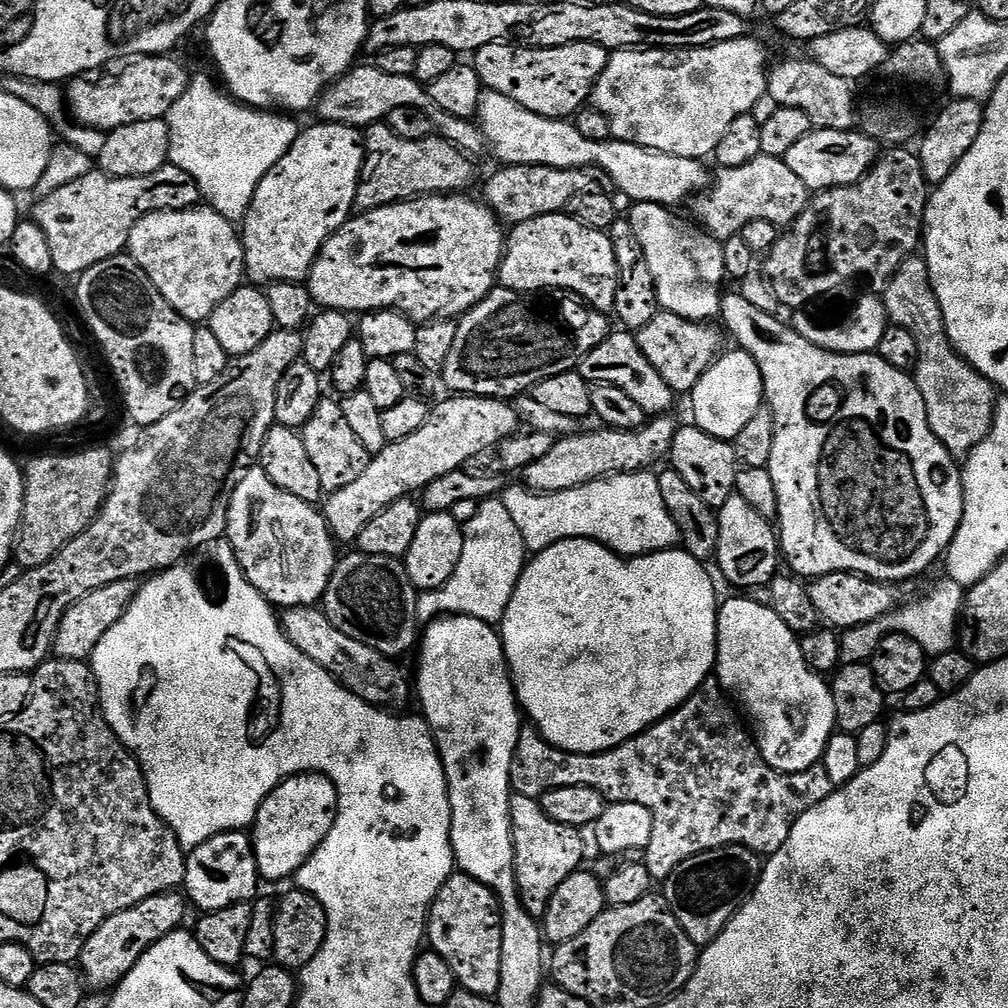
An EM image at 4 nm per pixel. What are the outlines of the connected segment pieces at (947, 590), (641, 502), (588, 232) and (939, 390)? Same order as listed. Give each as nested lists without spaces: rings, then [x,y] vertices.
[[[941,578],[924,597],[913,599],[911,602],[891,611],[888,615],[878,618],[869,624],[857,628],[849,628],[840,636],[840,663],[863,664],[871,661],[873,652],[882,642],[882,638],[899,634],[914,638],[918,646],[929,657],[937,656],[943,652],[953,651],[958,640],[958,617],[964,607],[966,592],[958,586],[958,582]]]
[[[652,470],[606,476],[603,480],[595,480],[586,486],[574,486],[574,490],[561,492],[532,492],[523,486],[507,488],[499,493],[498,498],[504,503],[514,526],[518,526],[518,534],[522,534],[525,549],[532,554],[563,540],[596,540],[605,544],[611,552],[617,552],[625,558],[646,556],[650,552],[666,552],[680,544],[678,526],[674,526],[674,518],[670,518],[670,510],[666,510],[666,502],[662,502],[659,475]]]
[[[555,212],[554,214],[546,214],[534,218],[530,222],[522,222],[515,225],[507,233],[506,243],[504,246],[504,257],[500,260],[500,270],[498,273],[498,284],[501,288],[509,288],[515,292],[527,292],[529,294],[539,294],[545,290],[559,290],[561,292],[571,292],[575,294],[584,303],[589,304],[591,308],[596,308],[600,312],[608,314],[616,307],[616,295],[618,294],[618,258],[614,258],[614,246],[612,240],[609,238],[607,232],[599,232],[590,226],[582,226],[582,222],[574,222],[574,218],[570,218],[567,214]]]
[[[919,255],[911,256],[887,281],[882,299],[888,311],[889,321],[897,328],[910,330],[918,342],[918,366],[914,379],[922,398],[926,402],[926,418],[930,418],[930,430],[934,430],[934,438],[942,442],[942,446],[957,458],[967,457],[969,452],[975,450],[985,440],[992,429],[992,419],[996,413],[998,399],[997,389],[984,377],[978,374],[962,357],[956,355],[950,338],[946,334],[946,326],[942,318],[942,310],[938,306],[938,298],[934,294],[934,286],[930,282],[928,264]]]

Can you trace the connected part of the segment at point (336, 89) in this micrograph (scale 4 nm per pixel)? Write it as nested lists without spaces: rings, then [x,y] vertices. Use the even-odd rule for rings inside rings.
[[[353,66],[340,79],[329,84],[326,91],[314,105],[319,119],[326,124],[349,124],[351,128],[363,130],[370,124],[387,121],[390,110],[398,110],[398,106],[410,106],[426,113],[432,120],[433,129],[444,139],[458,145],[469,157],[477,158],[486,152],[484,131],[475,119],[463,120],[454,118],[454,114],[446,114],[428,96],[428,90],[415,76],[402,74],[386,74],[386,70],[378,70],[375,66],[360,68]]]

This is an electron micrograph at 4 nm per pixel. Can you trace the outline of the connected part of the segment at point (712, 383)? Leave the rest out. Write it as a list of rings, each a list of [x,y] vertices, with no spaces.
[[[735,350],[725,351],[717,356],[715,362],[702,374],[702,378],[692,388],[692,416],[695,427],[709,430],[735,430],[746,426],[754,414],[765,403],[764,383],[758,370],[758,362],[748,352]]]

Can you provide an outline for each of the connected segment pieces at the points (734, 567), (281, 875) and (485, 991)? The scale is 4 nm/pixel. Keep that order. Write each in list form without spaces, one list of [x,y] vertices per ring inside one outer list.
[[[733,495],[718,510],[718,546],[715,563],[720,564],[720,572],[736,587],[736,590],[747,590],[754,586],[769,585],[772,577],[777,575],[779,564],[782,564],[782,553],[778,543],[778,532],[770,525],[769,517],[758,514],[746,498]]]
[[[306,772],[302,776],[289,776],[260,804],[256,822],[250,829],[252,848],[256,851],[256,869],[265,881],[284,880],[303,869],[315,857],[318,846],[328,836],[332,819],[336,816],[336,788],[329,776],[319,772]]]
[[[453,874],[438,890],[428,909],[426,940],[431,951],[447,960],[457,985],[465,992],[495,997],[500,990],[502,958],[502,913],[500,902],[482,882]]]

